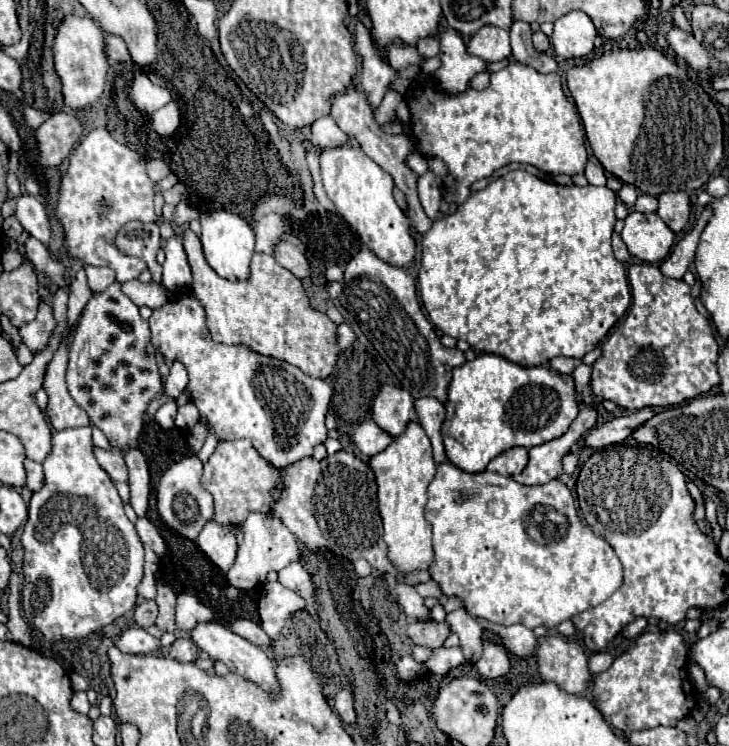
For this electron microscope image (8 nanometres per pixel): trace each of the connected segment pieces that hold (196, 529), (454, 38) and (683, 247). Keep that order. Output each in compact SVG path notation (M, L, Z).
M188 455L178 463L174 463L172 467L168 467L158 483L158 513L162 521L192 541L198 537L206 521L210 521L214 515L212 495L202 487L200 477L202 477L202 461L196 455Z
M448 29L440 37L440 59L442 67L434 73L438 87L446 93L462 93L468 89L468 81L488 69L488 63L480 57L466 53L466 45L458 31Z
M705 207L698 220L694 229L684 237L680 239L672 253L664 259L664 263L660 265L660 271L670 277L670 279L682 279L684 273L688 271L690 263L694 261L694 255L696 255L696 247L698 247L698 241L700 241L700 235L709 221L712 215L712 210L708 207Z

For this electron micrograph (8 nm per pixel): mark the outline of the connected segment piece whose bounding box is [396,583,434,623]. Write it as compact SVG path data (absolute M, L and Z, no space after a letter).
M396 583L396 593L398 593L398 603L402 605L406 617L410 619L418 619L418 621L434 621L430 615L430 609L424 605L424 599L416 593L416 589L412 585L406 583Z

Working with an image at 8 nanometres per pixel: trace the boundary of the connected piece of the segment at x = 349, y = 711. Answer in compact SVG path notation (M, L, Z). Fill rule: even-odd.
M346 685L336 697L334 697L334 711L340 715L340 719L352 727L356 727L356 713L354 713L354 701L352 701L352 689Z

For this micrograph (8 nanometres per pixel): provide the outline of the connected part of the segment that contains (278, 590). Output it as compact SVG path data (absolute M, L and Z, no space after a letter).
M266 583L264 593L260 597L258 613L262 619L262 629L270 637L270 647L274 647L274 643L278 641L278 635L286 625L286 619L302 611L306 605L306 599L302 599L296 591L286 589L282 583Z

